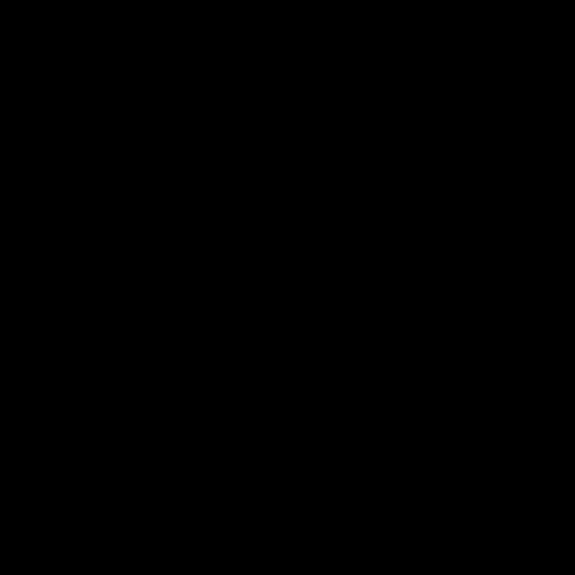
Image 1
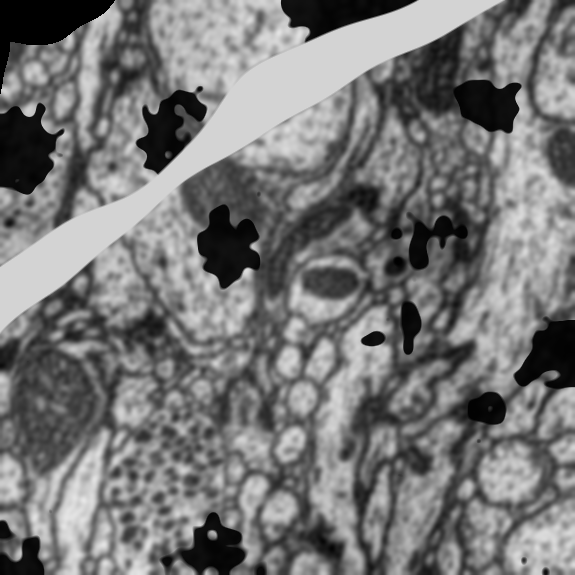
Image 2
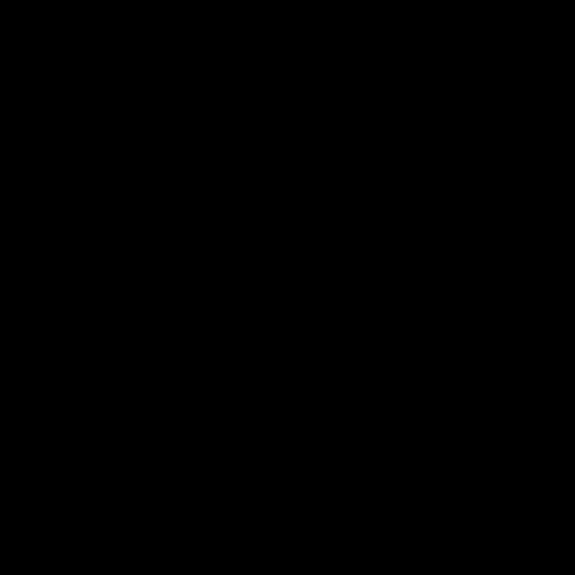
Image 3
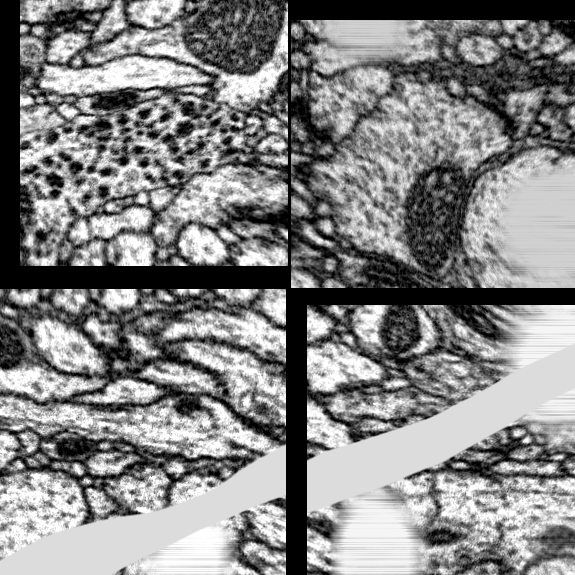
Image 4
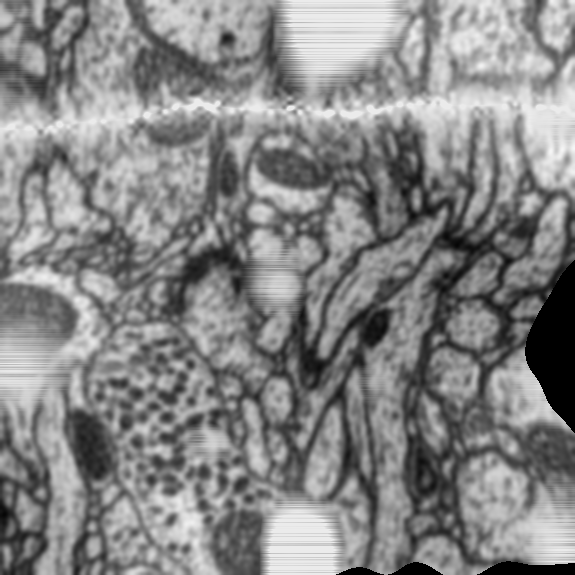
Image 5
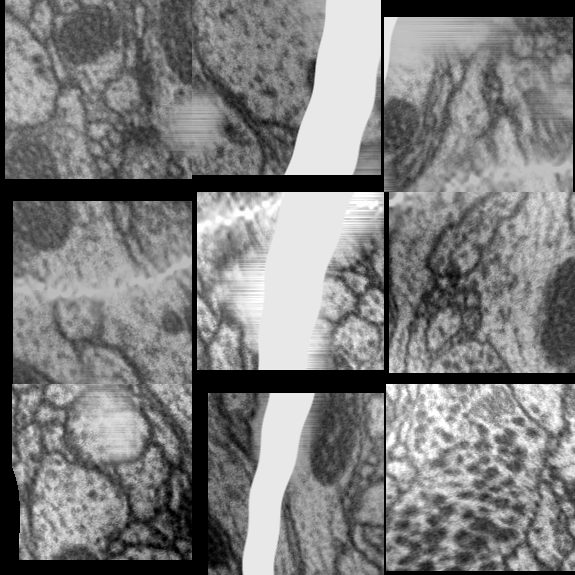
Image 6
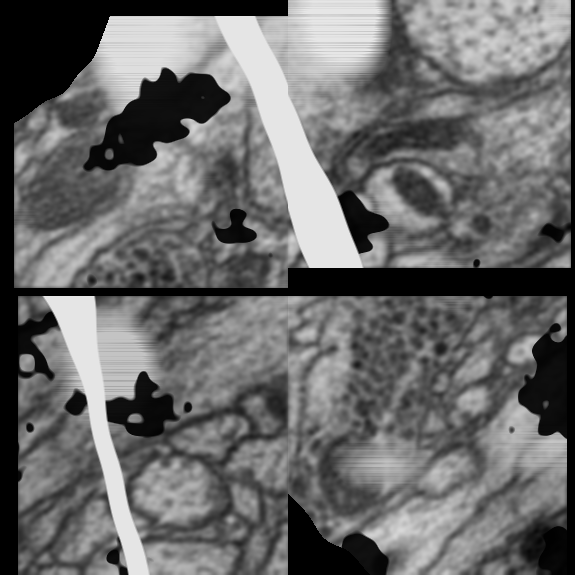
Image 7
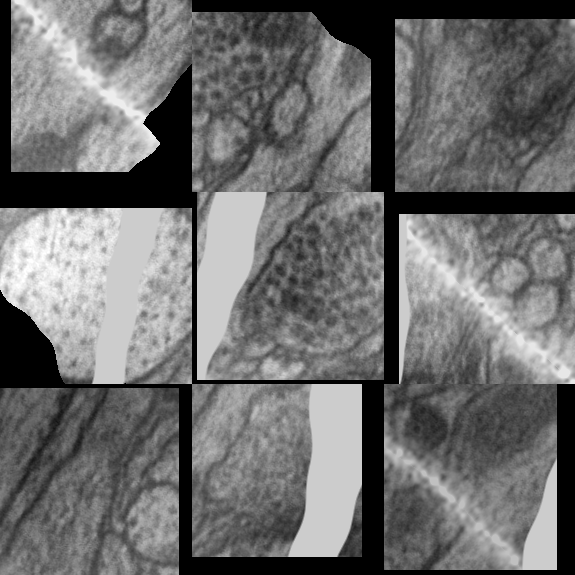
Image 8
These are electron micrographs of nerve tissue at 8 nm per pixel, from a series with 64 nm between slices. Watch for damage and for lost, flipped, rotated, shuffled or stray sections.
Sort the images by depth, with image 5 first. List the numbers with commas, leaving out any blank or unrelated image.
5, 4, 2, 7, 8, 6

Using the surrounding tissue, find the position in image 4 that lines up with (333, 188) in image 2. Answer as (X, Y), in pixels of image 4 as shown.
(499, 316)

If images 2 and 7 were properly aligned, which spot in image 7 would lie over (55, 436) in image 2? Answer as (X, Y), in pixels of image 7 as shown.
(63, 206)

